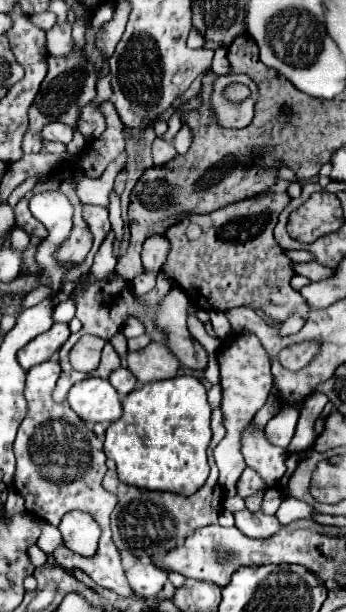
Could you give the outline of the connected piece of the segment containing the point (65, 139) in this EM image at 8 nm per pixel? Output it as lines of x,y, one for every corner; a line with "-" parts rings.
53,122
53,124
43,126
41,136
43,136
45,140
51,140
51,142
63,142
63,144
69,144
71,138
73,138
73,130
71,130
67,124

